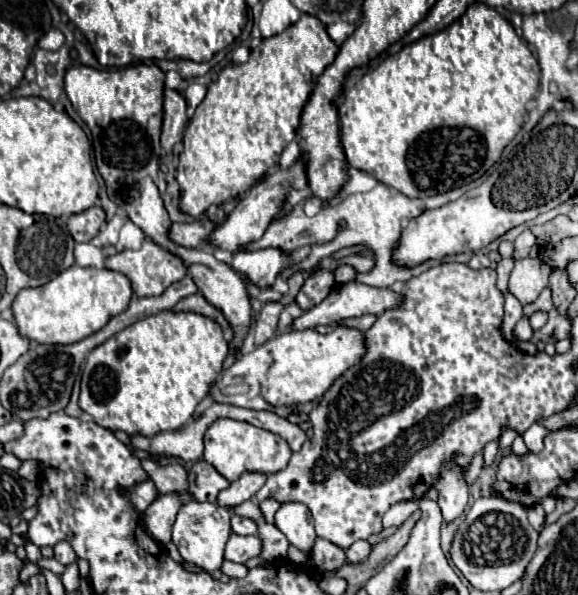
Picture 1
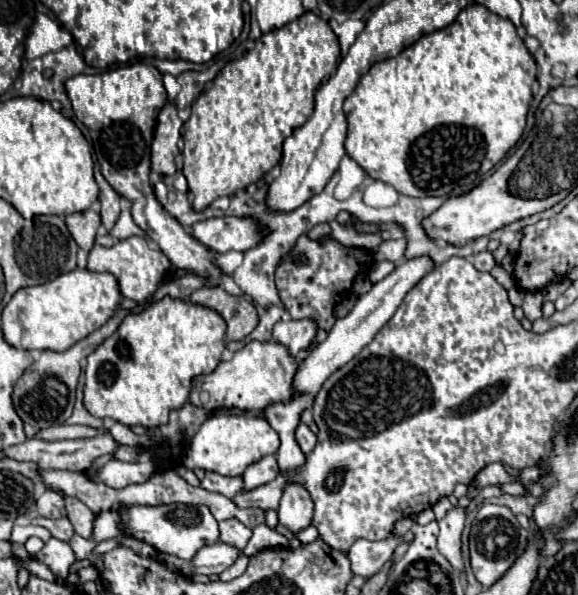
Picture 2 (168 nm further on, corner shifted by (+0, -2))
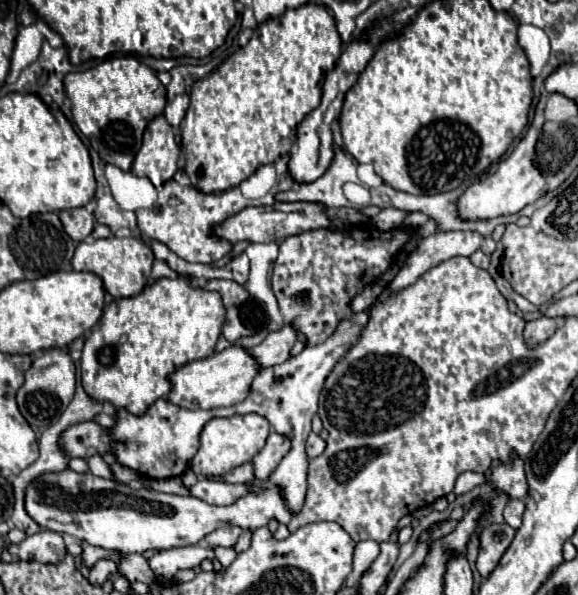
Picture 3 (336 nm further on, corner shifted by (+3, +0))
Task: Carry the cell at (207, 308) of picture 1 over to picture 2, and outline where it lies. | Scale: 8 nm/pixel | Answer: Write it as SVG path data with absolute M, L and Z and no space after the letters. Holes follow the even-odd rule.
M204 286L204 288L196 290L196 292L190 296L190 302L202 304L202 306L208 306L208 308L216 310L216 312L226 320L226 326L228 326L226 336L228 336L228 340L244 340L244 338L258 326L258 312L256 312L254 302L248 302L242 294L232 296L232 294L224 292L220 286Z

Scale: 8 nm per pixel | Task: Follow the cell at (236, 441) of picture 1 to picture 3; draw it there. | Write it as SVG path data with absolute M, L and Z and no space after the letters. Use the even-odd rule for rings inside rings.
M259 414L213 418L201 430L201 436L199 436L201 446L199 446L199 452L191 460L191 470L207 478L221 478L225 472L233 470L235 466L249 462L265 446L269 432L271 432L269 422Z

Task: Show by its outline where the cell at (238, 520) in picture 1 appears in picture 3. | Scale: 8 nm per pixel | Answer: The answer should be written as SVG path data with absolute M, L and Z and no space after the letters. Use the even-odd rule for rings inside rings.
M223 526L223 528L219 528L219 530L215 530L215 532L211 532L207 538L205 538L205 542L209 544L209 546L235 546L235 542L237 542L237 538L241 536L241 528L239 526Z

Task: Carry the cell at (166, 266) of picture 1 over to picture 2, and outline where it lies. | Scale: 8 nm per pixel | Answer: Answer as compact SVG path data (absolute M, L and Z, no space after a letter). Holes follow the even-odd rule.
M130 236L126 240L120 240L110 248L96 244L88 254L88 270L110 272L112 276L116 276L122 296L134 302L144 302L150 294L154 294L160 282L166 278L170 266L172 266L170 260L160 250L154 250L150 242L140 236Z

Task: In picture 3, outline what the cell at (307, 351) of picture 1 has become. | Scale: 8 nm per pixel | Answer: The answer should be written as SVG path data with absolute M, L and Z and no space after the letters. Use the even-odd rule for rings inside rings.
M229 346L209 358L189 362L171 374L171 394L169 400L183 408L219 408L243 402L251 392L253 378L261 372L257 358L241 346Z

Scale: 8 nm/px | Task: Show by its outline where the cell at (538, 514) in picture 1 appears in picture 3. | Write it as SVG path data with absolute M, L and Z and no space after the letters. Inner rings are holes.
M509 500L503 516L505 516L505 522L513 528L519 528L521 526L521 516L523 516L523 510L525 510L525 504L521 500Z

